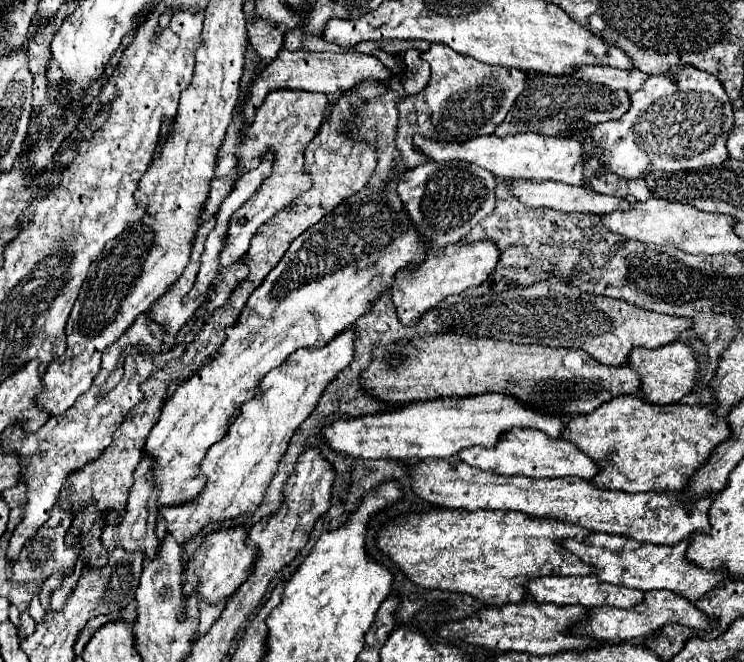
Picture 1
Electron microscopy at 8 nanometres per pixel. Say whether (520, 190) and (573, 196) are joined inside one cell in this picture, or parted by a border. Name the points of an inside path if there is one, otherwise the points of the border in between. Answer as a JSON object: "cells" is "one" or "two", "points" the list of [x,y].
{"cells":"one","points":[[546,191]]}

